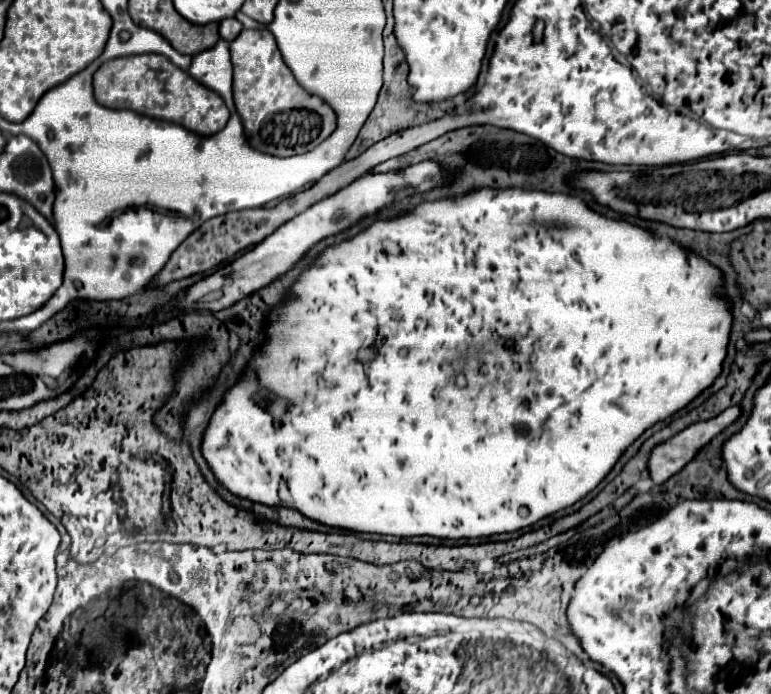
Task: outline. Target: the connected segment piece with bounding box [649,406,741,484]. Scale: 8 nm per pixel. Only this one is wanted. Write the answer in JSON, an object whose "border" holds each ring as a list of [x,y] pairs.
{"border":[[[741,406],[727,408],[719,416],[691,424],[683,432],[675,434],[667,442],[653,448],[649,458],[649,472],[655,484],[663,484],[673,474],[677,474],[685,464],[693,460],[693,454],[709,444],[717,434],[721,434],[727,426],[731,426],[741,416]]]}

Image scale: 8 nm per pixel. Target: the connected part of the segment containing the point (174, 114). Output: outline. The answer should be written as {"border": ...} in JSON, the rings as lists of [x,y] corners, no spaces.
{"border":[[[159,54],[125,56],[105,62],[93,76],[93,88],[95,100],[105,108],[133,110],[143,116],[169,120],[199,136],[219,132],[229,120],[229,110],[217,92],[205,88]]]}

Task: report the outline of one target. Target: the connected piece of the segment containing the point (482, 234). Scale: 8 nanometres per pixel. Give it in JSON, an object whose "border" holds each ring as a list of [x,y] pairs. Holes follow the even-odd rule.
{"border":[[[479,188],[479,190],[471,190],[467,194],[461,196],[453,196],[453,198],[441,198],[441,200],[433,200],[433,202],[421,202],[417,204],[409,214],[397,216],[397,218],[389,218],[389,220],[375,220],[371,226],[367,226],[365,230],[361,230],[357,236],[341,240],[333,246],[327,246],[311,264],[309,268],[305,268],[295,284],[289,288],[289,294],[273,306],[273,310],[269,312],[267,318],[267,326],[265,326],[265,340],[263,344],[253,352],[245,372],[239,376],[239,380],[223,394],[221,404],[215,408],[203,440],[201,440],[201,454],[207,460],[215,480],[227,488],[231,494],[235,494],[241,500],[249,500],[249,502],[259,502],[265,506],[285,506],[285,508],[293,508],[297,512],[301,512],[305,518],[315,520],[319,524],[325,524],[329,528],[341,528],[341,530],[349,530],[349,532],[365,532],[365,534],[387,534],[387,536],[397,536],[397,538],[411,538],[411,536],[433,536],[433,538],[441,538],[441,540],[461,540],[461,538],[487,538],[493,534],[505,534],[505,532],[517,532],[521,528],[533,526],[535,522],[565,510],[569,506],[573,506],[575,502],[579,502],[581,498],[585,498],[593,488],[597,488],[597,484],[611,472],[611,468],[617,464],[617,460],[621,458],[621,454],[653,424],[663,422],[665,418],[673,416],[675,412],[683,410],[689,402],[693,402],[703,390],[707,390],[709,386],[715,384],[715,380],[719,378],[721,370],[723,370],[723,360],[725,360],[725,352],[727,352],[727,344],[729,344],[729,336],[731,336],[731,326],[733,326],[733,308],[731,302],[727,298],[725,292],[725,278],[723,272],[713,266],[709,260],[705,260],[703,256],[699,256],[697,252],[683,248],[681,244],[673,242],[669,236],[661,236],[655,234],[647,228],[641,228],[637,224],[625,222],[625,220],[615,220],[615,218],[607,218],[605,214],[599,214],[595,210],[591,210],[579,196],[571,196],[565,192],[543,192],[543,190],[525,190],[525,188],[505,188],[505,190],[493,190],[493,188]],[[511,340],[515,352],[511,354],[507,350],[507,346],[503,346],[503,342]],[[365,350],[373,350],[375,358],[369,360],[361,360]],[[457,372],[463,372],[467,376],[467,386],[465,388],[457,388],[455,386],[455,376]],[[279,400],[279,406],[283,406],[283,410],[271,414],[269,404]]]}

